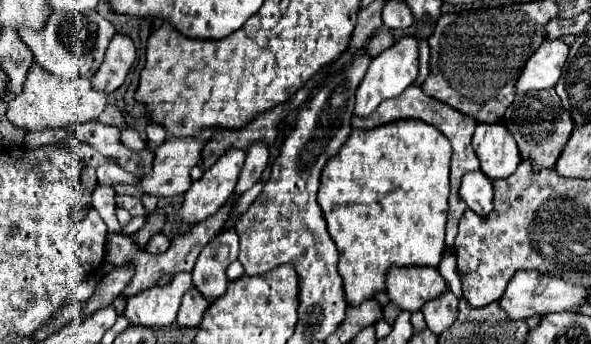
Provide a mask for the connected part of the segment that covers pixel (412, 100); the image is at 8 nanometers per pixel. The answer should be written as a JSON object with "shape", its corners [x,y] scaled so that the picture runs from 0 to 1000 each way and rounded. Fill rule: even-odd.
{"shape":[[[690,250],[673,285],[660,285],[653,297],[646,297],[646,308],[640,308],[640,320],[633,320],[633,331],[619,337],[619,343],[606,343],[602,331],[596,337],[596,372],[636,372],[643,360],[657,360],[657,355],[667,355],[667,349],[677,349],[677,343],[704,343],[704,349],[717,349],[731,366],[738,366],[765,419],[765,477],[761,477],[761,610],[758,610],[758,651],[755,651],[755,709],[758,721],[765,721],[768,709],[768,692],[772,692],[772,669],[775,669],[775,645],[782,634],[782,622],[788,616],[788,587],[778,576],[775,552],[778,552],[778,517],[795,500],[795,494],[809,494],[812,477],[809,477],[809,453],[805,442],[799,436],[799,390],[802,390],[802,372],[805,372],[805,349],[741,297],[738,285],[728,285],[714,267],[711,250]]]}

